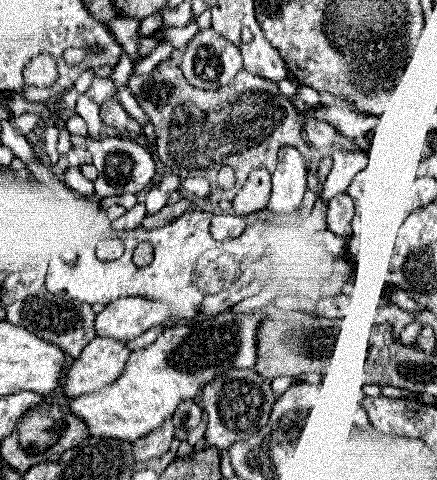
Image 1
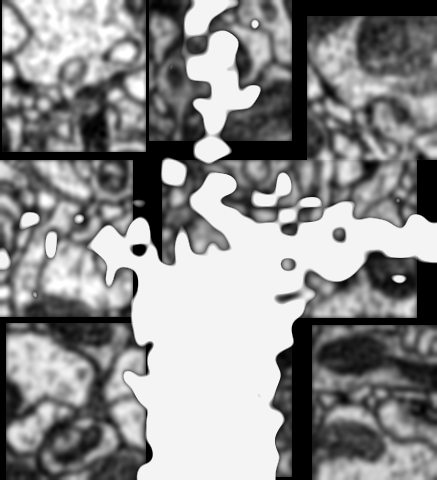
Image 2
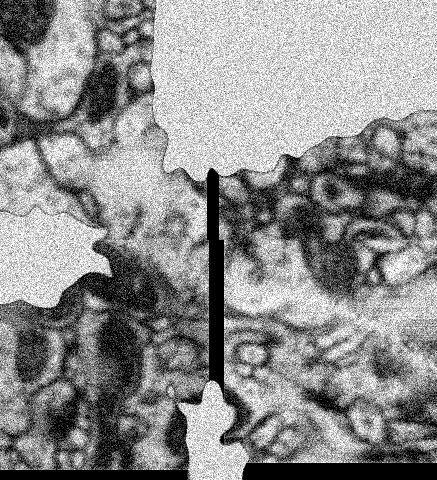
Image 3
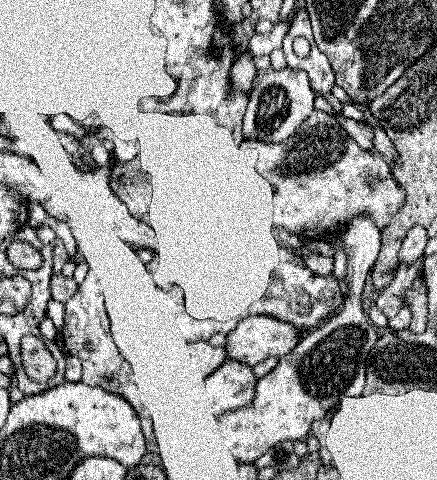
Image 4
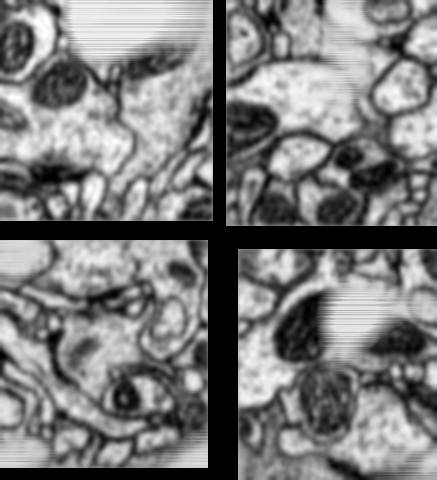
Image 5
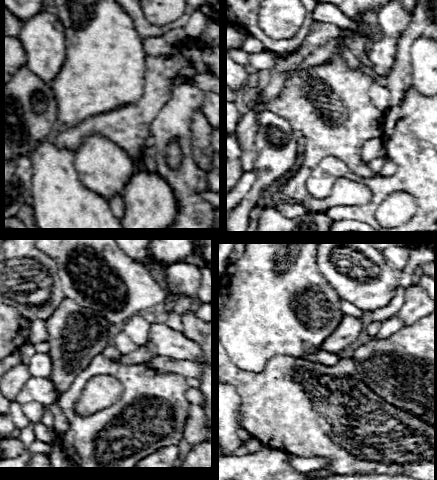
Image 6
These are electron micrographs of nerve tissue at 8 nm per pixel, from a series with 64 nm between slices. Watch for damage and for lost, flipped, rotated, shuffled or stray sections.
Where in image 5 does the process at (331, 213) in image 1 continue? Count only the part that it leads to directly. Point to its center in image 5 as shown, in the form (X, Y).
(134, 205)

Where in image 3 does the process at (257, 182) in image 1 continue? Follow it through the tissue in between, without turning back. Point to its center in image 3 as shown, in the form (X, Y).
(240, 266)

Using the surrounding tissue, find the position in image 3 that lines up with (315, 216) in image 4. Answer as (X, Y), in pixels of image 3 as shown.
(262, 253)

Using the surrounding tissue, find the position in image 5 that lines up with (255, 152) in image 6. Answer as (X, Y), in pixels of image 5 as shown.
(140, 419)

